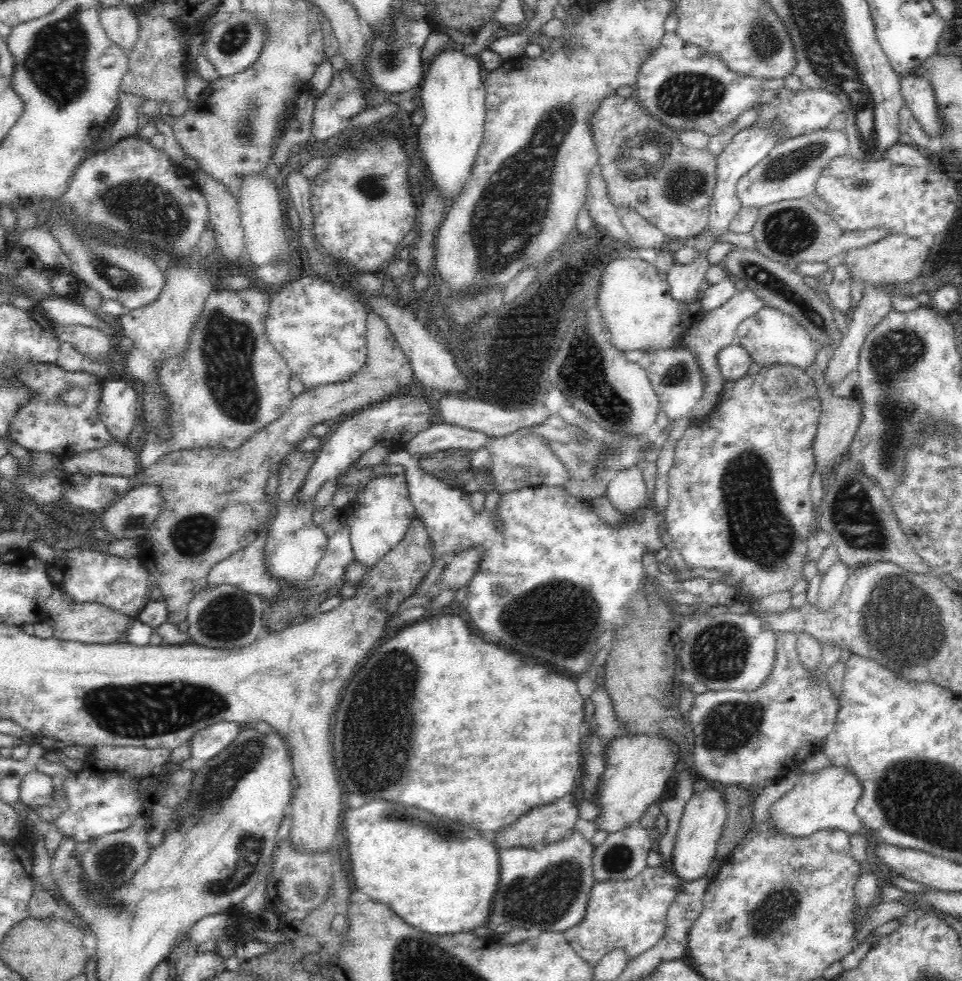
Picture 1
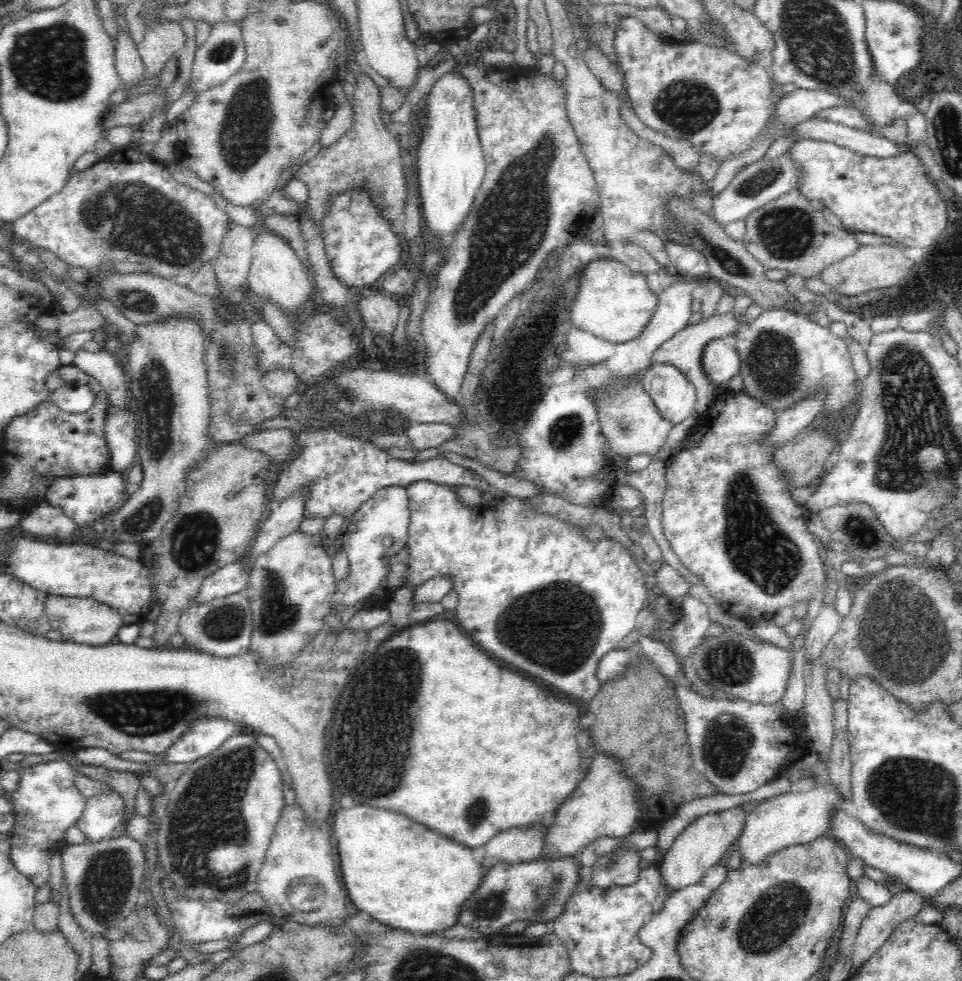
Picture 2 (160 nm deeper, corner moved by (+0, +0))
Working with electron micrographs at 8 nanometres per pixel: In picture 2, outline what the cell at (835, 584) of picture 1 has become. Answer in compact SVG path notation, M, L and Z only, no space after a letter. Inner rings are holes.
M823 607L805 636L805 664L813 665L820 659L828 641L838 632L842 617L832 607Z

